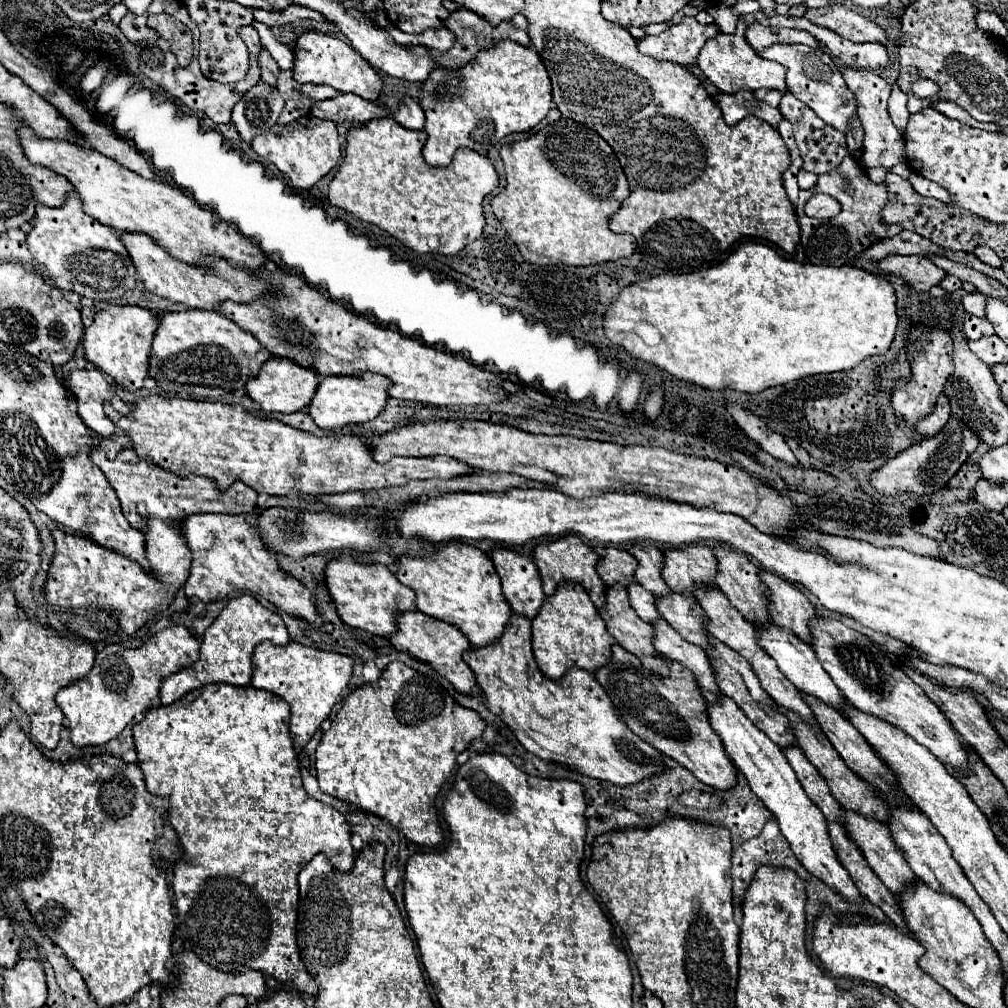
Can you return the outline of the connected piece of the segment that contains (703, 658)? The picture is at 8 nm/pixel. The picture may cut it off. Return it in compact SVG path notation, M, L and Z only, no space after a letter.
M665 619L655 621L653 627L655 627L655 641L653 641L655 649L661 651L661 655L665 655L667 659L677 661L689 671L693 671L707 701L719 701L723 693L717 687L717 679L709 655L701 647L685 641L673 627L669 627Z

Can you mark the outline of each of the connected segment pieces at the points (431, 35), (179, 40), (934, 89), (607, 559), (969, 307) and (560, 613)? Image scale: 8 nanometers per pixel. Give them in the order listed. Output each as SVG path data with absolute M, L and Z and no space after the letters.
M387 25L385 29L389 31L389 35L391 35L399 45L409 45L409 47L425 45L425 47L429 47L429 49L449 51L449 47L453 47L453 43L457 41L457 35L453 35L453 31L449 31L447 27L429 29L429 31L419 33L419 35L409 35L409 33L397 31L397 27L393 27L393 25Z
M167 13L149 15L147 25L157 29L161 37L171 41L179 67L187 67L191 63L191 59L193 59L193 37L191 37L191 31L187 25L183 25L181 21L177 21L175 17L171 17Z
M917 79L911 86L912 93L920 99L931 99L933 95L939 95L939 87L931 79Z
M607 547L607 555L599 563L599 575L603 581L609 581L609 585L629 587L629 583L635 581L635 569L637 559L629 551L615 547Z
M967 293L967 295L963 297L961 305L963 305L963 309L965 309L967 313L979 315L979 317L985 315L985 297L979 295L979 293Z
M573 581L559 583L557 593L545 599L541 611L533 619L531 635L535 661L539 669L553 681L561 679L573 667L595 673L597 667L603 667L611 659L611 647L617 643L613 635L607 633L605 621L601 619L587 591Z

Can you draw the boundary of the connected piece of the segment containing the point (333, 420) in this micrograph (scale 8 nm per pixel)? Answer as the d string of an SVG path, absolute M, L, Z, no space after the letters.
M363 373L361 377L325 377L321 379L313 401L307 407L307 413L321 429L341 429L351 423L365 423L379 415L379 411L387 403L387 389L391 381L387 377L375 373Z

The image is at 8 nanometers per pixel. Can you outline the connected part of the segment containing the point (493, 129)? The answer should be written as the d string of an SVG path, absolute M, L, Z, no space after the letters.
M501 41L461 69L437 67L419 87L419 105L427 119L423 157L431 167L447 167L459 147L487 155L503 137L533 129L551 109L551 79L533 47Z

